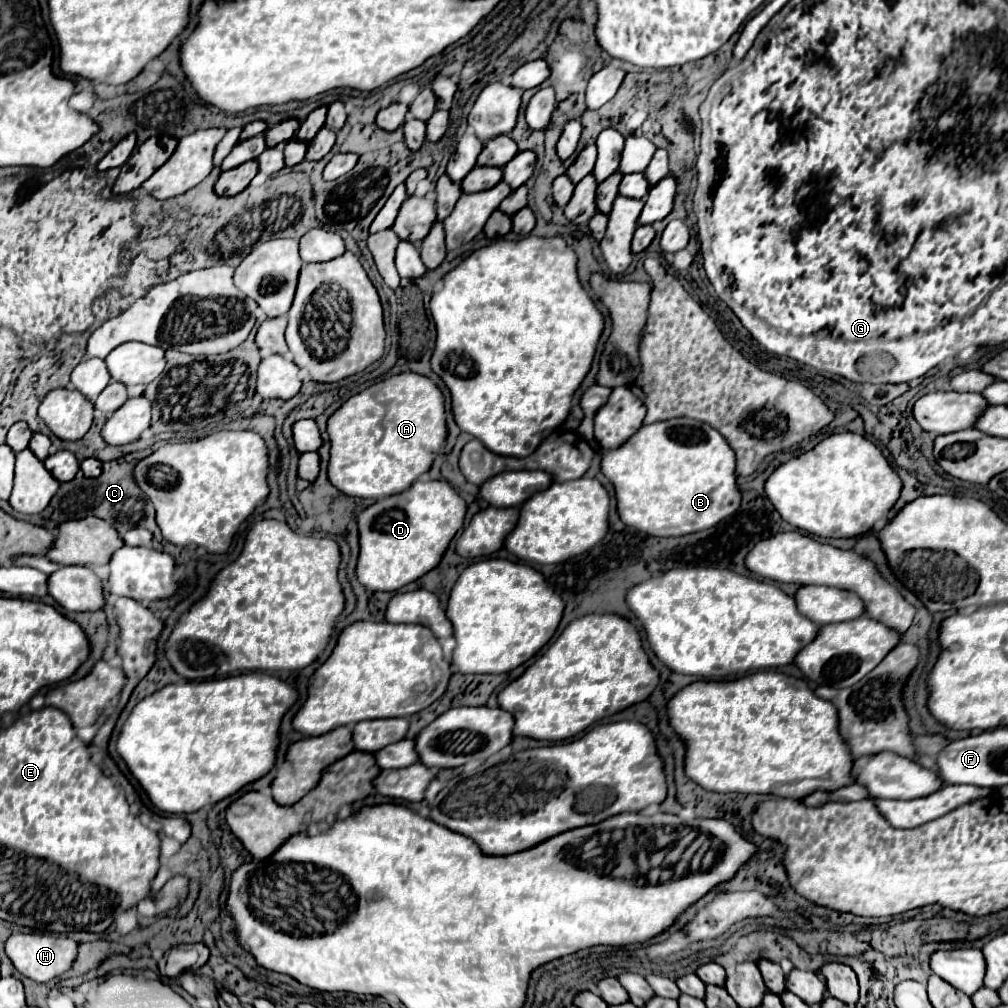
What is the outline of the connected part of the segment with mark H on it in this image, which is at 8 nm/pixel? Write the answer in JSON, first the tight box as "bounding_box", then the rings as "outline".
{"bounding_box":[5,931,77,983],"outline":[[[49,931],[13,933],[5,943],[5,953],[21,975],[25,975],[37,983],[43,983],[43,981],[49,981],[49,979],[65,973],[71,967],[75,955],[77,955],[77,943],[73,939],[69,939],[67,935]]]}

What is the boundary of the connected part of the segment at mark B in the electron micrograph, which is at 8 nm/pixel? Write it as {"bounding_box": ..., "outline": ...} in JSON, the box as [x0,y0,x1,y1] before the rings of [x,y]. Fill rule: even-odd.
{"bounding_box":[601,417,741,537],"outline":[[[675,417],[639,427],[639,431],[617,449],[601,449],[601,473],[615,487],[619,519],[627,527],[657,537],[677,537],[709,529],[721,519],[733,515],[741,503],[741,495],[735,485],[733,449],[711,425],[695,419]]]}

